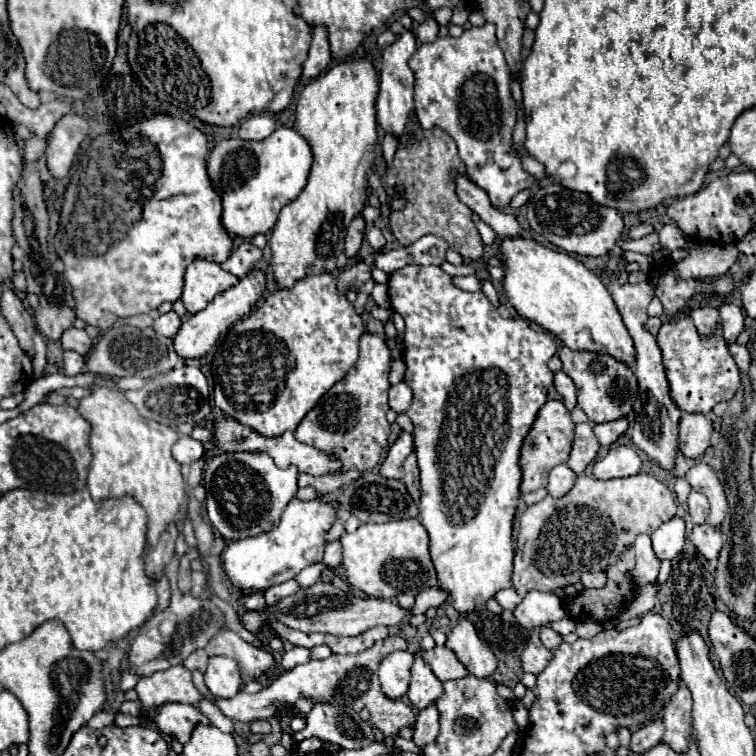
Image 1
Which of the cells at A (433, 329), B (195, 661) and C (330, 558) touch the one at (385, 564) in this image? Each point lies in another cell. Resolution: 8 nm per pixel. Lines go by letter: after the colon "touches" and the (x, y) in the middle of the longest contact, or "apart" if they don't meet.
A: touches (429, 549)
B: apart
C: touches (342, 553)

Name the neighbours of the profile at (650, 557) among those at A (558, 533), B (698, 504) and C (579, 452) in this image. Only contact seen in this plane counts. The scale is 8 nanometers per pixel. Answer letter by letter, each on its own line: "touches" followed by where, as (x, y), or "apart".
A: touches (639, 535)
B: apart
C: apart

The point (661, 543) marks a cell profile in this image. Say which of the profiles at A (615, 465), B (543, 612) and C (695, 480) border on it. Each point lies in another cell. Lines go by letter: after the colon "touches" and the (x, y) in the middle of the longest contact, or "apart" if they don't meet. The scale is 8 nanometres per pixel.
A: apart
B: apart
C: apart

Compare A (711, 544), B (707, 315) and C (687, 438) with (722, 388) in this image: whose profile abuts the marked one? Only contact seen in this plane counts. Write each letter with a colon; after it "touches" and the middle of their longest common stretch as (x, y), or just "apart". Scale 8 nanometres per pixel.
A: apart
B: touches (698, 330)
C: touches (695, 412)

